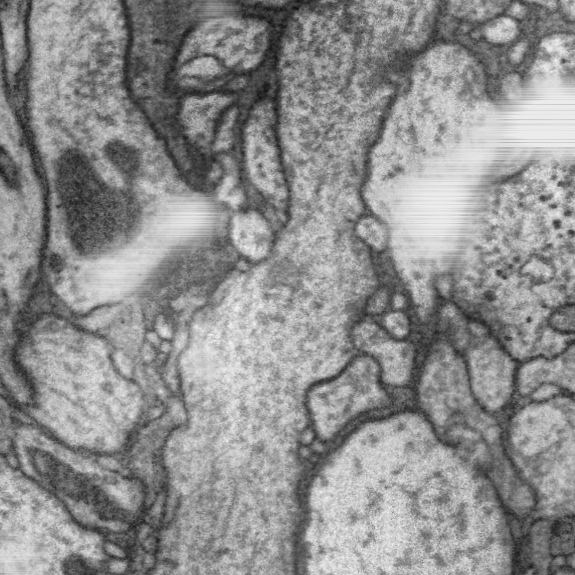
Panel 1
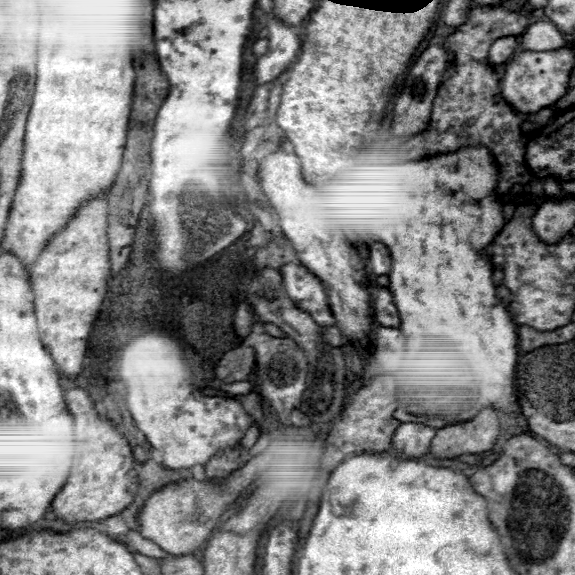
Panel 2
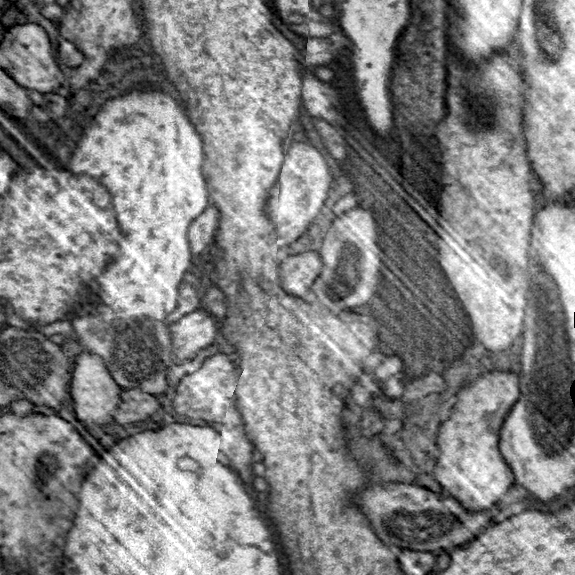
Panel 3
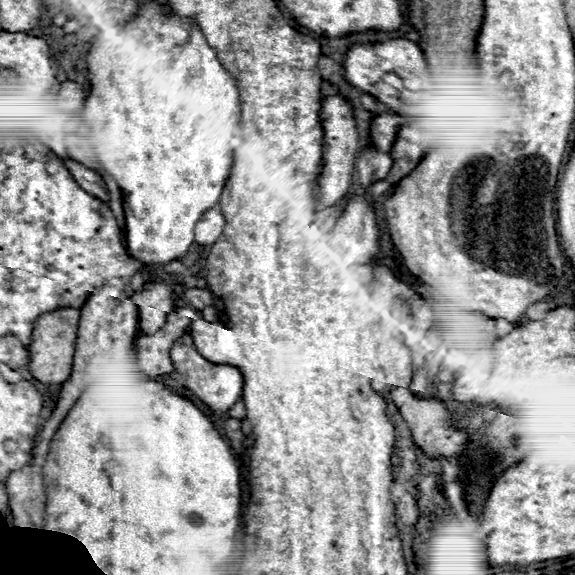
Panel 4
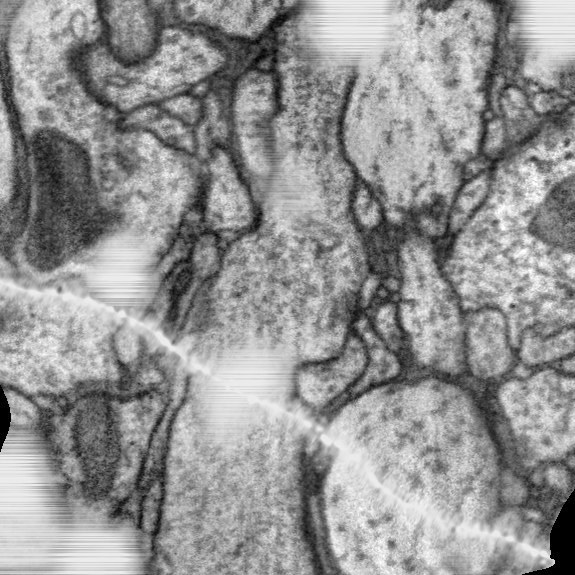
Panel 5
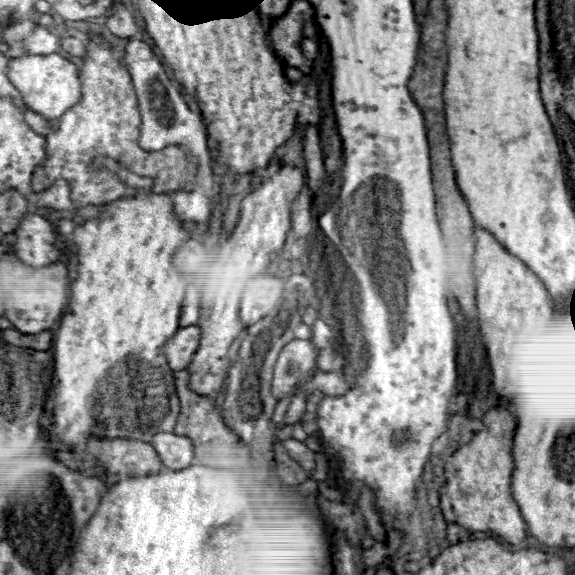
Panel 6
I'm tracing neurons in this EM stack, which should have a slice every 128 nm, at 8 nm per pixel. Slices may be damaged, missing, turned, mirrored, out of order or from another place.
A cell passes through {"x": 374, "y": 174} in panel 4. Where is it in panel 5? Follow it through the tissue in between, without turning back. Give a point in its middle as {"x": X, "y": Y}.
{"x": 213, "y": 131}

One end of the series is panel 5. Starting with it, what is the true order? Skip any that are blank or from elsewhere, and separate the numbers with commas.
5, 4, 1, 3, 2, 6

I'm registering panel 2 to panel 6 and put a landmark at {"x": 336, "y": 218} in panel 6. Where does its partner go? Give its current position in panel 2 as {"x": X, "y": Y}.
{"x": 238, "y": 218}

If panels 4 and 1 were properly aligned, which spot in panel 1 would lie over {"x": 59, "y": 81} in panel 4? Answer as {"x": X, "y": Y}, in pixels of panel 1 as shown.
{"x": 526, "y": 81}

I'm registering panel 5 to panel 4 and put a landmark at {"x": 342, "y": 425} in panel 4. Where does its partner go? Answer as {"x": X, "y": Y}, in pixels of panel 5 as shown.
{"x": 217, "y": 443}

